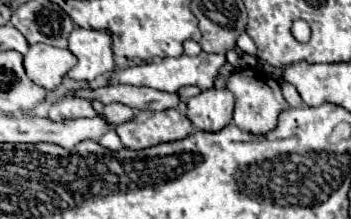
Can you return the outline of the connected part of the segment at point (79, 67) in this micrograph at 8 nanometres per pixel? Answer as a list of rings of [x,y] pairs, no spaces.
[[[74,27],[68,37],[68,49],[76,55],[78,63],[68,71],[76,81],[94,81],[96,77],[114,69],[112,37],[106,31]]]

